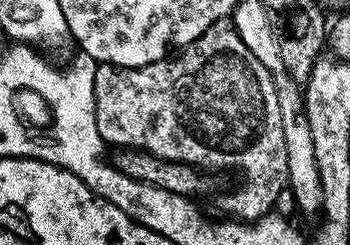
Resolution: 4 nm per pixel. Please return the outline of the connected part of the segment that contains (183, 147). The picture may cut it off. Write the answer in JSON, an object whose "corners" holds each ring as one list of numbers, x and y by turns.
{"corners":[[225,19,206,27,206,31,197,41,190,43,188,48,179,55,169,56,162,61,155,61,149,65,143,65,137,69,124,69,121,65,97,64,94,75,94,99,96,100,96,122,98,123,98,135,104,140,105,146,119,147,121,149,138,149,145,153,153,153,158,159,167,161,181,161,187,165,195,165,201,171,213,171,212,169,240,169,244,176,245,185,237,193,224,193,217,199,216,205,221,209,223,216,245,223,256,221,259,217,267,217,276,208,278,195,288,188,288,164,286,163,286,139,282,139,282,111,278,111,278,91,274,87,272,73,254,59,250,47,242,43,238,31,232,25,231,20]]}

